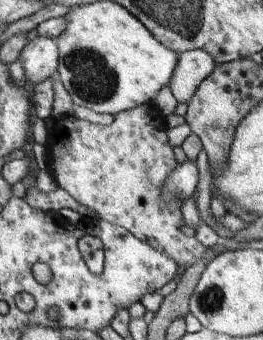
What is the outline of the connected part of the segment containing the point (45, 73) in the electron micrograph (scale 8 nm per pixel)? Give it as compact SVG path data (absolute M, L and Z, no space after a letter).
M38 36L24 45L19 60L26 82L38 84L56 72L60 60L58 45L55 39Z

